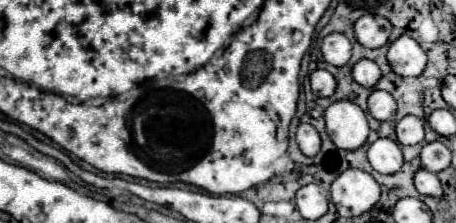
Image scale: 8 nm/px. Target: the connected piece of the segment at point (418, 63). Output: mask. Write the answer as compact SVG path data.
M401 35L389 45L387 61L397 75L419 77L427 65L427 55L413 37Z

